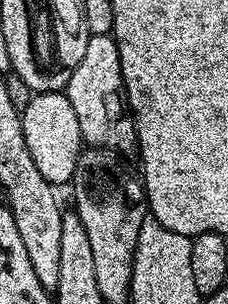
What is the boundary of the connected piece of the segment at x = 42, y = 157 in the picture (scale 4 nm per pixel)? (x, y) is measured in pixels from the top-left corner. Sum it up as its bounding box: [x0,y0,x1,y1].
[21,91,83,186]

